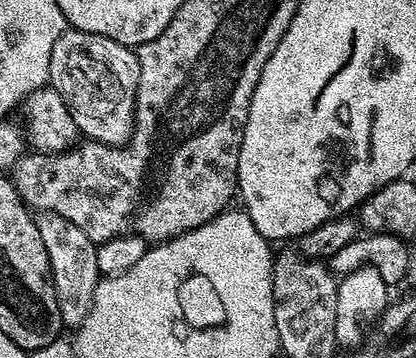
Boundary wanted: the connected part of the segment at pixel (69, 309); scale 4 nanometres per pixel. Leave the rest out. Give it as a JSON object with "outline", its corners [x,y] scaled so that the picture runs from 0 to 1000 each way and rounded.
{"outline":[[[96,592],[82,615],[115,704],[118,746],[125,754],[127,791],[147,855],[149,897],[163,913],[171,908],[171,916],[188,916],[216,872],[233,796],[243,782],[236,684],[231,673],[214,668],[190,631],[130,592]]]}

